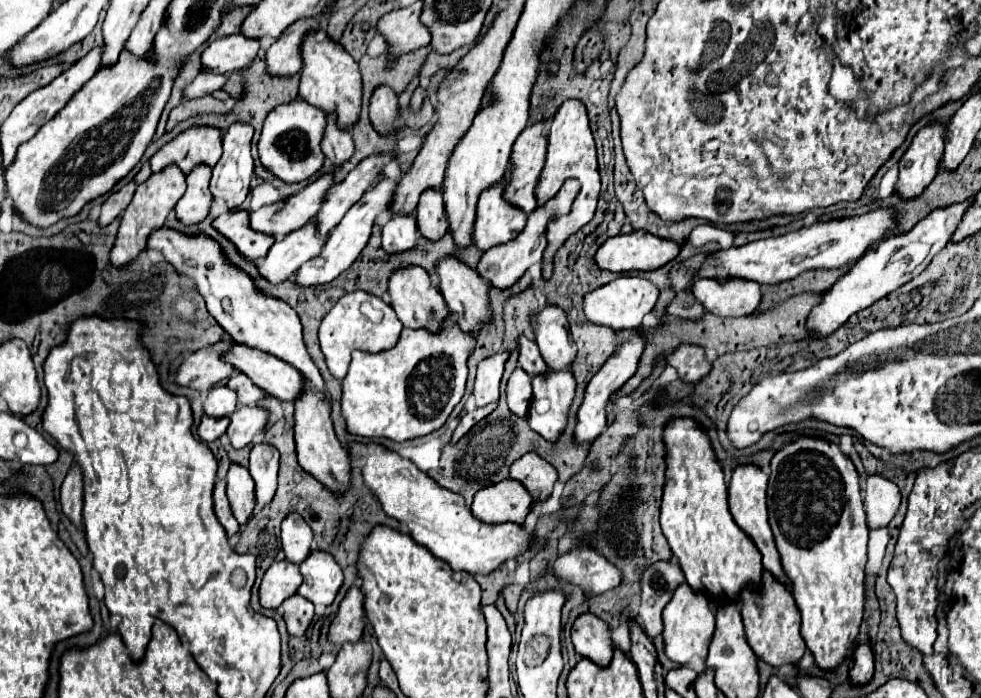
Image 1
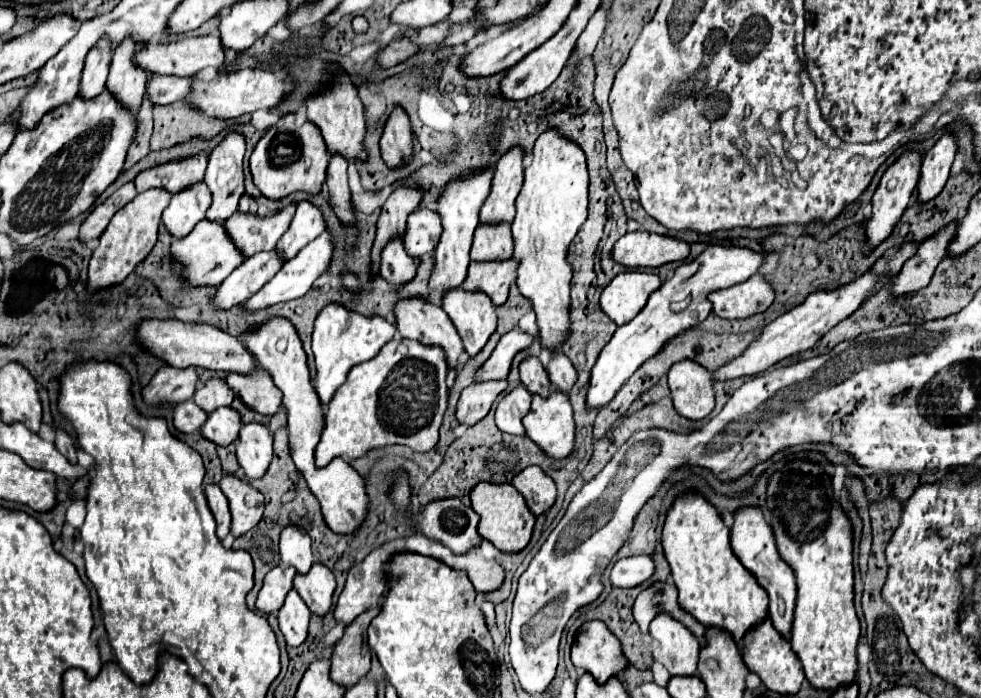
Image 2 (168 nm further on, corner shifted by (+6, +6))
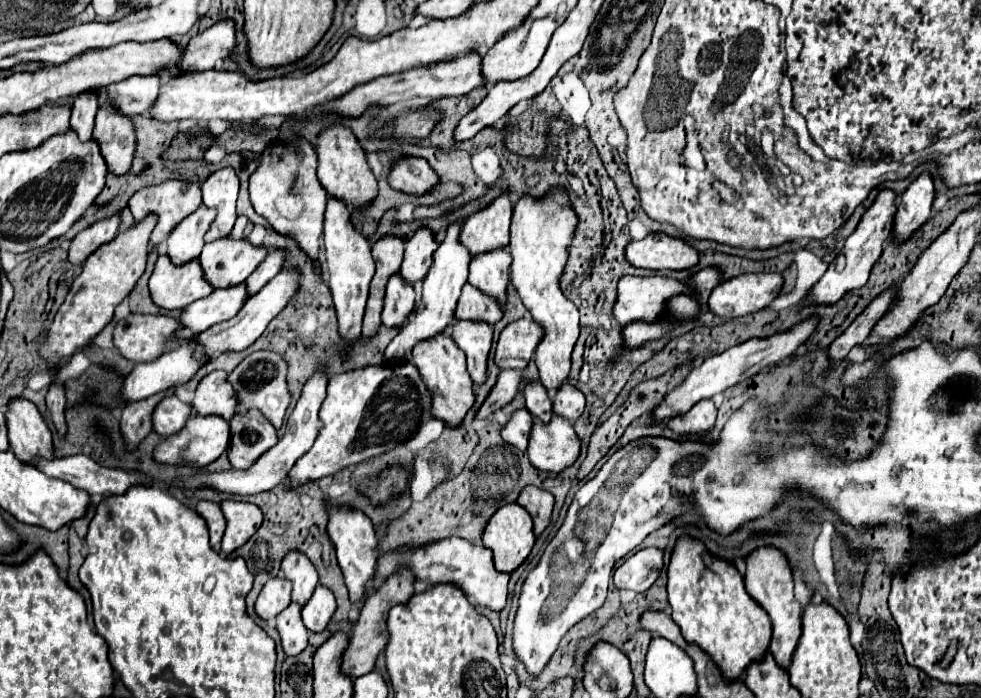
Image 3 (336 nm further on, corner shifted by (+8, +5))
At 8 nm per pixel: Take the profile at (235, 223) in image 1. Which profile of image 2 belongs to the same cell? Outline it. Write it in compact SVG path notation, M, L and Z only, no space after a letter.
M200 220L194 230L184 236L184 240L172 240L172 258L184 266L184 276L192 286L214 286L220 284L234 268L244 262L242 252L234 248L230 236L226 236L224 224L214 224L214 220Z

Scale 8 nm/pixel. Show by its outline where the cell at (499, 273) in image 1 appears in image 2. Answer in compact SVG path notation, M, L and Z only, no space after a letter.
M490 260L486 264L470 262L468 276L462 284L464 290L482 290L494 304L504 304L508 298L510 284L514 282L518 260Z

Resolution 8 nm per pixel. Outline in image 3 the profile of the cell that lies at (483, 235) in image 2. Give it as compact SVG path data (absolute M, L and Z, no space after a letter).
M496 249L490 253L482 253L470 263L468 283L488 297L494 297L500 309L506 309L506 287L510 283L510 263L512 257L506 249Z

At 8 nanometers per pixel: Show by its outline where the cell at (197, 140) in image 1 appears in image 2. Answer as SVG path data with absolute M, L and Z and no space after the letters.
M204 152L182 158L182 160L172 160L172 162L164 162L164 164L156 164L152 168L142 170L136 176L136 190L144 192L152 186L162 186L166 190L180 192L196 182L200 182L204 178L206 172L206 164L208 164L208 156Z

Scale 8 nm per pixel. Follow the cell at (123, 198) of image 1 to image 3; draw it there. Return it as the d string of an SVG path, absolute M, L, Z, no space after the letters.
M114 215L110 219L104 219L104 221L94 223L92 227L84 229L82 233L78 233L70 241L68 261L74 263L74 265L84 263L100 245L106 245L108 241L112 241L112 237L116 237L118 223L120 223L120 215Z

